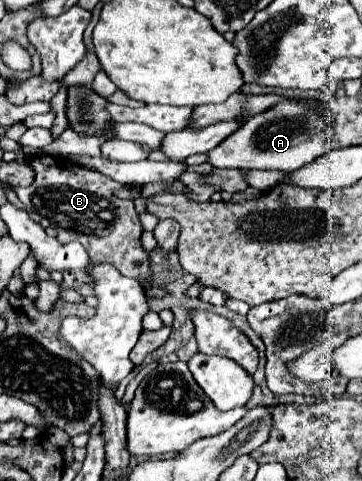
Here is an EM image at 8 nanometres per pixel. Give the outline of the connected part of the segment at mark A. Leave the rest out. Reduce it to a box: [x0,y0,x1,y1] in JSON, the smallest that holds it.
[208,102,330,172]

